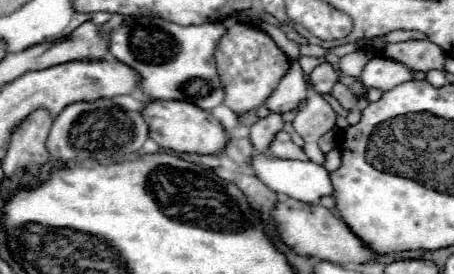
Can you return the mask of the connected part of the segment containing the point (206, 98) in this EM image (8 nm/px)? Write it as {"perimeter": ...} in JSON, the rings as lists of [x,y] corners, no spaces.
{"perimeter":[[[132,17],[110,33],[110,55],[132,67],[138,75],[138,89],[152,101],[186,101],[200,109],[212,109],[222,103],[224,89],[214,65],[214,49],[226,33],[222,23],[202,23],[182,27],[158,17]]]}

